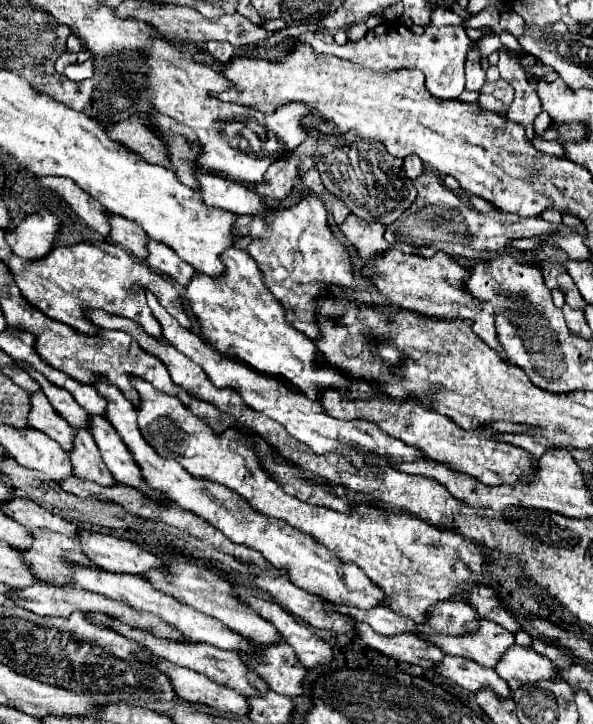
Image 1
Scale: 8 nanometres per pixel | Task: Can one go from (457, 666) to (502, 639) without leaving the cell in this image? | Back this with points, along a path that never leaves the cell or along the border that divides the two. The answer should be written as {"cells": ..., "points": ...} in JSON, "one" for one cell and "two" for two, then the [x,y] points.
{"cells":"two","points":[[445,654],[472,659],[473,662],[479,663],[482,667],[495,669]]}

